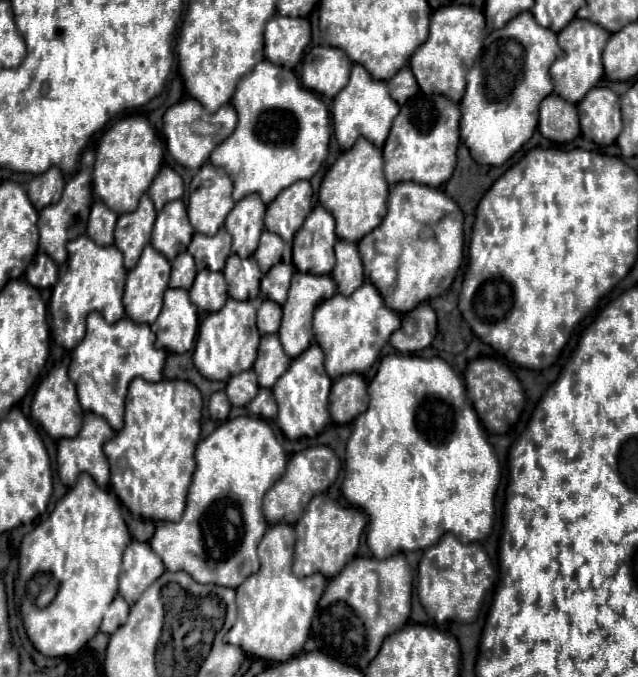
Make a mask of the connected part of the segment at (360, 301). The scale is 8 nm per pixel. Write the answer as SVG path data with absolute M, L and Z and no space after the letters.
M364 282L350 296L334 294L334 298L324 300L318 306L312 320L314 338L324 350L326 372L330 374L332 380L348 372L366 372L370 364L376 362L382 346L388 342L390 334L398 330L398 326L400 326L400 316L384 304L382 296L370 282Z

